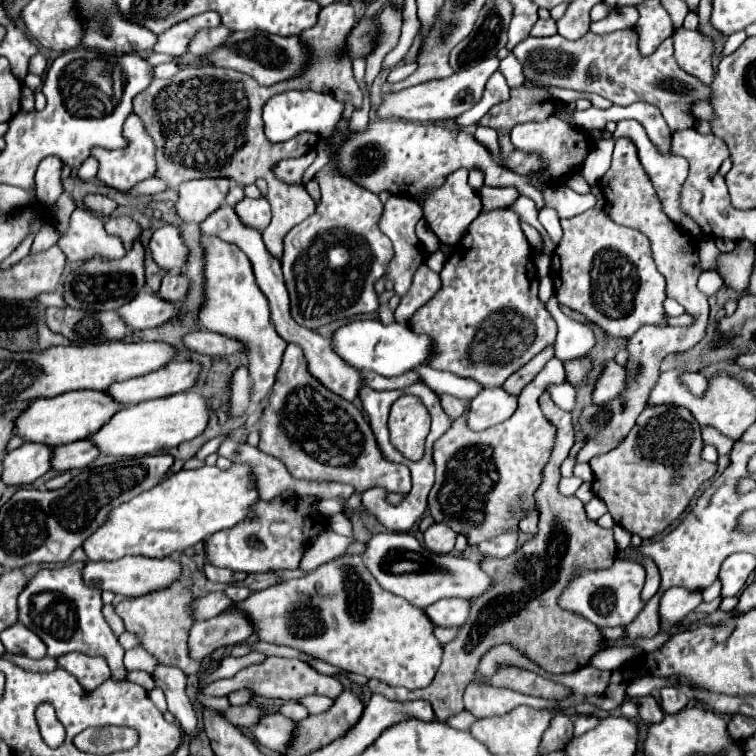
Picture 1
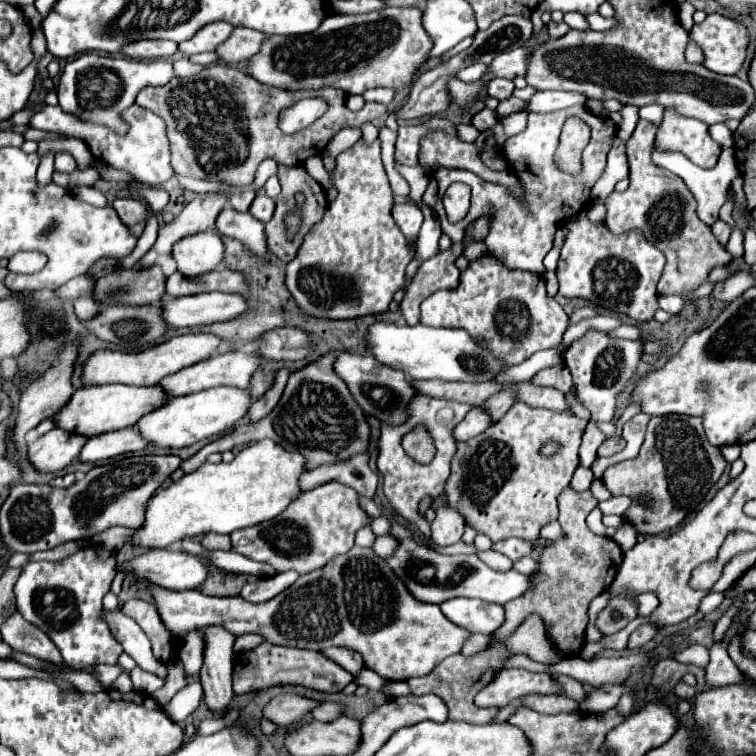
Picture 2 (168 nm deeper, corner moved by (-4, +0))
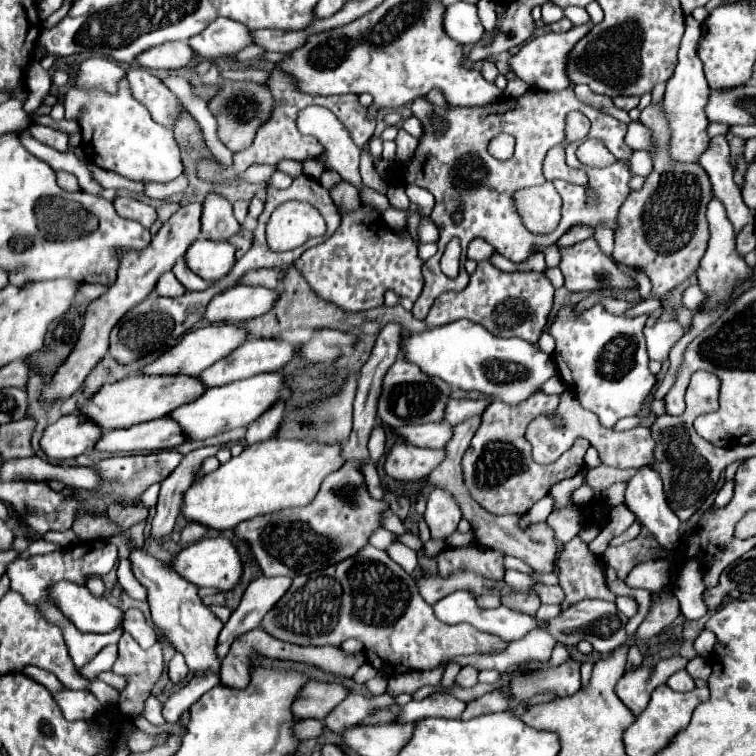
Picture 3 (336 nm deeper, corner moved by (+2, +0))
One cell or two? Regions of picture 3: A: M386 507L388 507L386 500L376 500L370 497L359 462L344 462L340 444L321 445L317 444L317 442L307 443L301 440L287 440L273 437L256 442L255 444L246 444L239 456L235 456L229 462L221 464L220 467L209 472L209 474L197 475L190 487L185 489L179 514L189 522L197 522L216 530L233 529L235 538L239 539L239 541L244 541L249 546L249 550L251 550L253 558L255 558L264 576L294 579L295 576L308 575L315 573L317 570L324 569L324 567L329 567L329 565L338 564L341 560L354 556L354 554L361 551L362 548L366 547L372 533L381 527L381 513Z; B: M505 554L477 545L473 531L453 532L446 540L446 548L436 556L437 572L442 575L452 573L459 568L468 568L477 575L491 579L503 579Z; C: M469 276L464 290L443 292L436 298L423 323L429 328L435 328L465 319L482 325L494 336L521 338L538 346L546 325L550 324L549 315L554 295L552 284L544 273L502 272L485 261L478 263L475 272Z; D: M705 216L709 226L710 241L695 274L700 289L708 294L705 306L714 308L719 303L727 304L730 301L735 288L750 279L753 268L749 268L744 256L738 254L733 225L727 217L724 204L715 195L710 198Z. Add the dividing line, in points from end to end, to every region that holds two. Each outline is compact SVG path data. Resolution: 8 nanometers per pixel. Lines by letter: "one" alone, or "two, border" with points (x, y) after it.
A: two, border (344, 462), (321, 482), (316, 495), (305, 505), (279, 509), (250, 517), (232, 528)
B: two, border (475, 543), (460, 547), (446, 547)
C: one
D: one

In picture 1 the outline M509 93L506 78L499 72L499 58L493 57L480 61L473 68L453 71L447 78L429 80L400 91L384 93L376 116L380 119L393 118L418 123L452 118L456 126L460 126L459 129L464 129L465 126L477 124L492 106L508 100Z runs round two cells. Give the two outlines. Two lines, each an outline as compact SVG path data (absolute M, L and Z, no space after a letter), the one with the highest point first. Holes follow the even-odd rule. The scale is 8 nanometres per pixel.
M493 57L480 61L473 68L453 71L453 74L447 78L429 80L429 82L423 82L400 91L384 93L382 102L376 110L376 116L380 119L393 118L418 123L433 123L446 118L456 118L480 101L488 78L497 71L499 71L499 58Z
M499 71L493 72L486 82L485 90L480 101L478 101L474 107L470 108L470 110L466 110L466 112L462 112L462 114L453 118L456 126L460 126L459 129L464 129L465 126L477 124L478 120L480 120L492 106L503 100L508 100L509 93L510 87L508 87L504 75Z

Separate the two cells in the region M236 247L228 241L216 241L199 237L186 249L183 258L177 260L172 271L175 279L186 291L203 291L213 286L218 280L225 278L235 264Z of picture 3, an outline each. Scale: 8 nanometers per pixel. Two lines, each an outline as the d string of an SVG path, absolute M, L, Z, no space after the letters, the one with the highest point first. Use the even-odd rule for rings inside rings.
M199 237L186 249L183 259L195 275L216 283L235 264L235 252L236 247L228 241Z
M183 258L177 260L171 272L174 273L175 279L182 284L186 291L203 291L213 286L212 281L204 280L200 276L195 275L194 272L191 272Z

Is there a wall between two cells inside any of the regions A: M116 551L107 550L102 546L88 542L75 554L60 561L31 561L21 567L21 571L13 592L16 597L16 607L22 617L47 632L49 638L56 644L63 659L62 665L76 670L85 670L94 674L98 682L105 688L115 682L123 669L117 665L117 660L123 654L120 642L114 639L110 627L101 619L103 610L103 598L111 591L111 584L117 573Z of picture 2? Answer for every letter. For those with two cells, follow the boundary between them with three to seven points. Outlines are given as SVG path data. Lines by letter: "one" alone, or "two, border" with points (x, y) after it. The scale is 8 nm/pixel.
A: two, border (116, 665), (100, 663), (96, 666), (89, 666), (87, 670)

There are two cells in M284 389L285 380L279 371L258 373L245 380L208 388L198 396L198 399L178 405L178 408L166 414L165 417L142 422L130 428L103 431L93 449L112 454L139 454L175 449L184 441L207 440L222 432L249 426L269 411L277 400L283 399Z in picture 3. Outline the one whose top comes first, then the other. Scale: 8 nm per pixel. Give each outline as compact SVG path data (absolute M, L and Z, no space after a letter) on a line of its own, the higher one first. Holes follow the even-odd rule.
M279 371L258 373L256 376L237 380L231 384L208 388L198 399L166 414L166 419L175 420L185 433L185 441L201 441L210 439L222 432L247 427L273 407L277 400L285 396L285 380Z
M166 417L130 426L103 431L94 450L112 454L151 453L175 449L185 441L185 433L175 420Z

